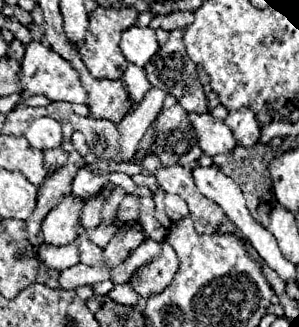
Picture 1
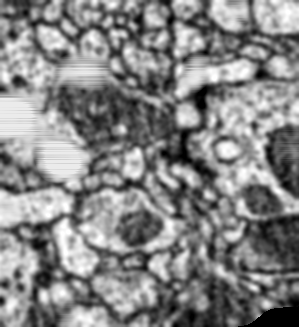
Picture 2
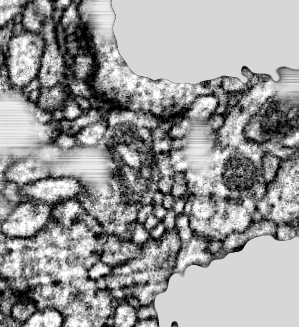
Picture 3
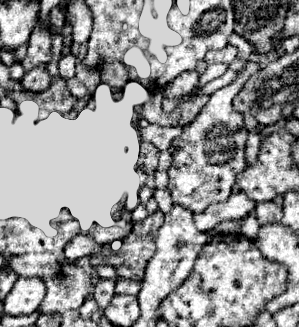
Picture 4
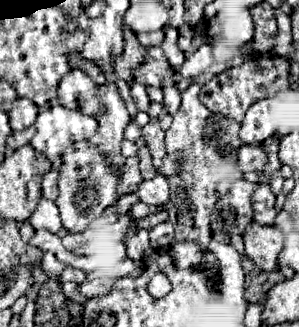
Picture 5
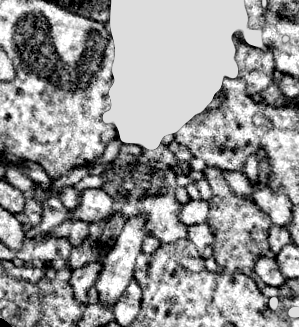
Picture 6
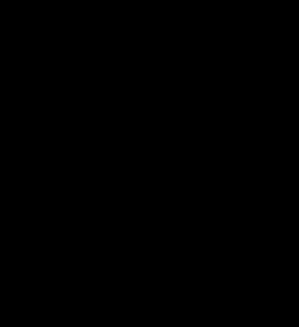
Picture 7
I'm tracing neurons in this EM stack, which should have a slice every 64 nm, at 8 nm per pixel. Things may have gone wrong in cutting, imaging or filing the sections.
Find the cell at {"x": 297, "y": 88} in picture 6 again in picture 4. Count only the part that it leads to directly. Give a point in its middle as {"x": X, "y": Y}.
{"x": 265, "y": 212}

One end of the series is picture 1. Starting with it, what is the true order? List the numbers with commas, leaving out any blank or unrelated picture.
1, 5, 2, 4, 3, 6

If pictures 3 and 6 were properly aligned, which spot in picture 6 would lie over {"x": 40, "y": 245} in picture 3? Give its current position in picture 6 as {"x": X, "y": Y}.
{"x": 160, "y": 300}

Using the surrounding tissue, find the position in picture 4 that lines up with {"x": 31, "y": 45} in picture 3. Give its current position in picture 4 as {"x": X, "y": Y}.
{"x": 15, "y": 18}

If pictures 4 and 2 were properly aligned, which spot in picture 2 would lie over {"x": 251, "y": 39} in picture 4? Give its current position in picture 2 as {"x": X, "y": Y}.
{"x": 246, "y": 239}

